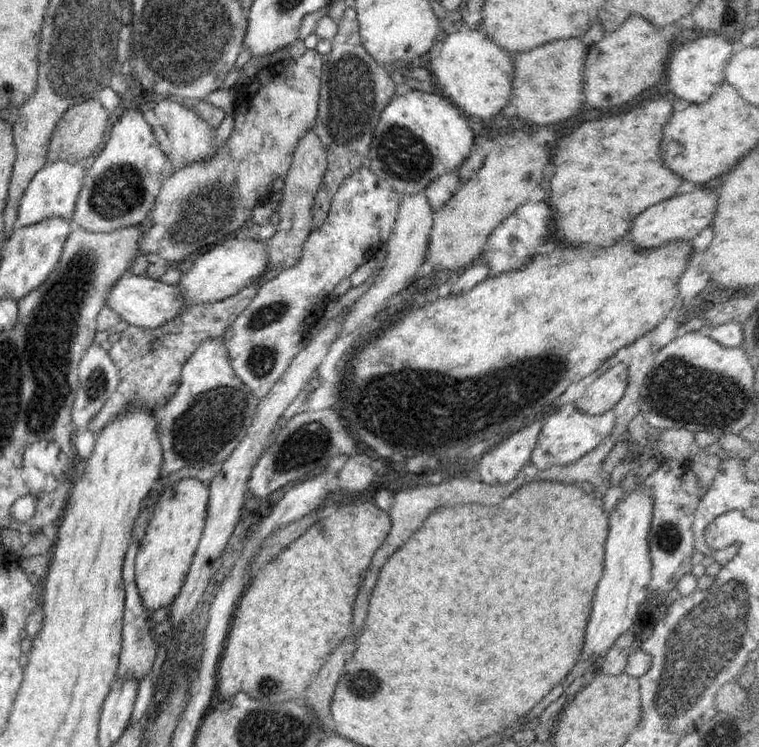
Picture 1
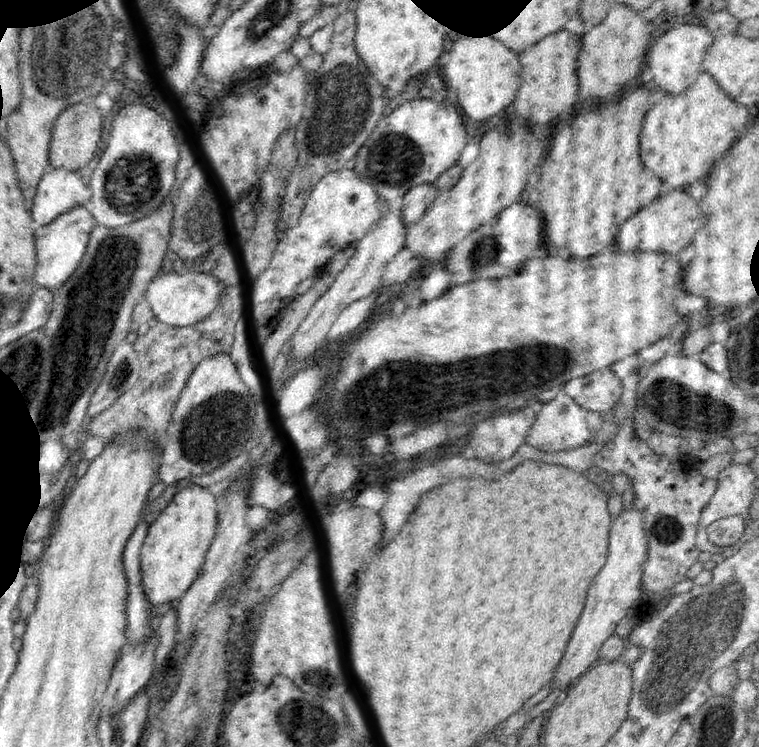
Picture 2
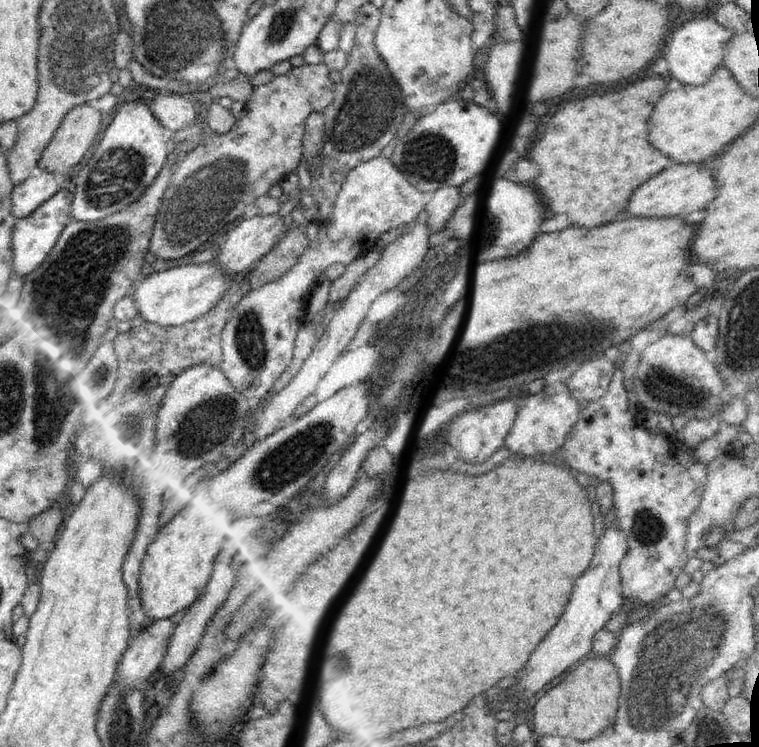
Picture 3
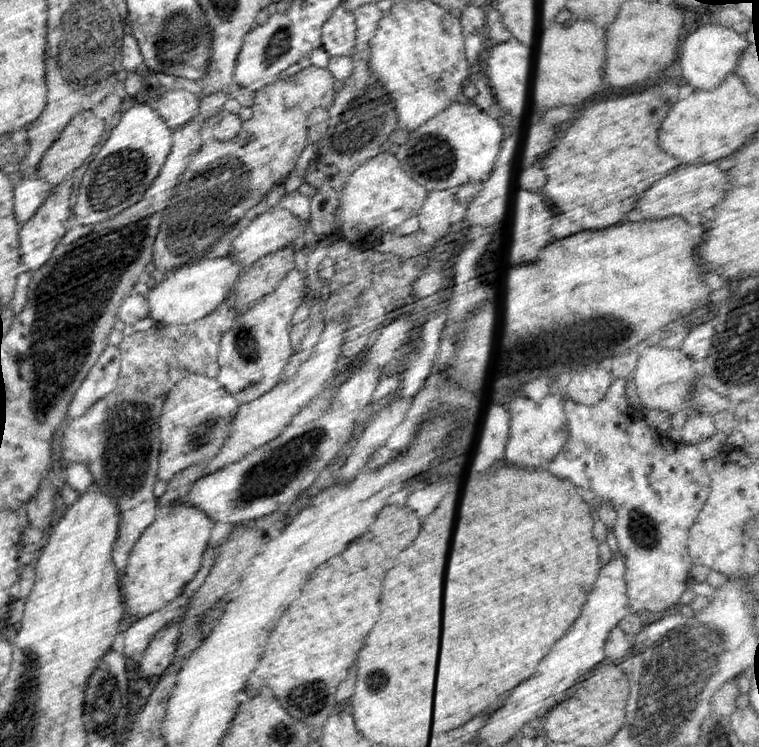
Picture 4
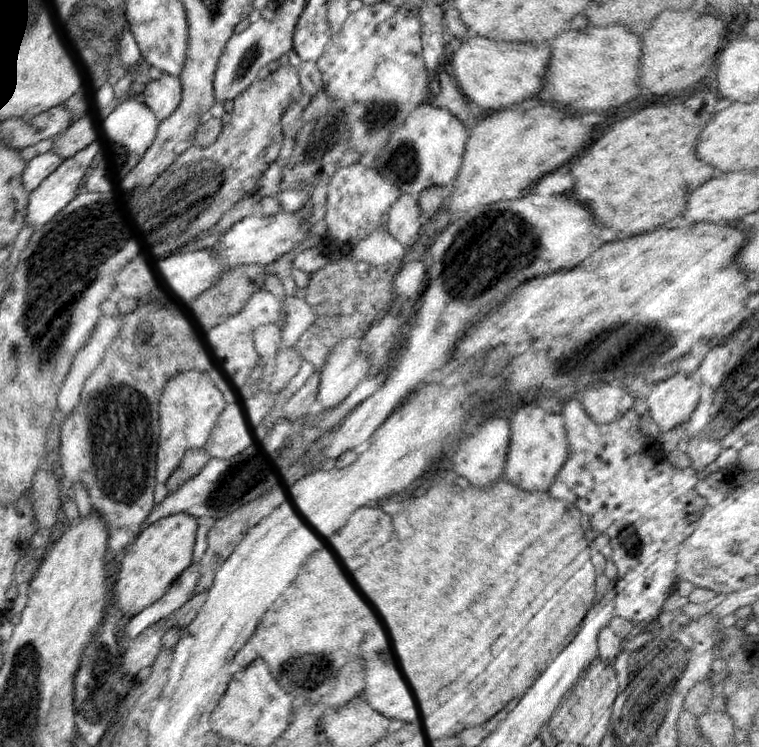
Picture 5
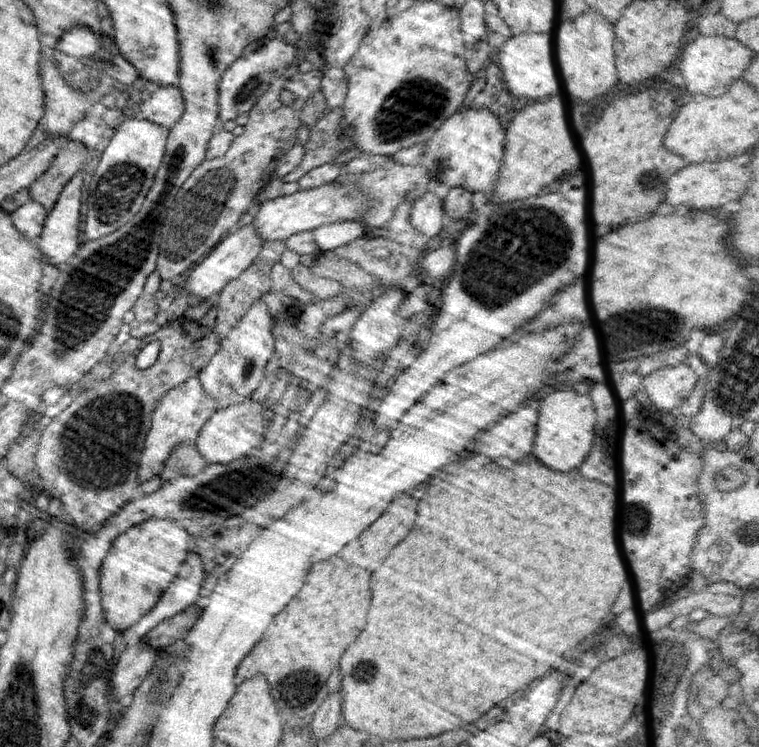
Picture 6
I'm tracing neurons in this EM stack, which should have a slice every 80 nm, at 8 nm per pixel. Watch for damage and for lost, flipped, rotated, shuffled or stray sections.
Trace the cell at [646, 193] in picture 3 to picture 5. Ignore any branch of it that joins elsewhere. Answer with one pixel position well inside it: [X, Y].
[728, 199]

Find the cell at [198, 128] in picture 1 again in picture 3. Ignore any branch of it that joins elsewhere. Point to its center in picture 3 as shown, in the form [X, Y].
[176, 111]

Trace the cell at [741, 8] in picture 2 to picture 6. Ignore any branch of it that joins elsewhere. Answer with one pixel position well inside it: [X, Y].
[749, 2]

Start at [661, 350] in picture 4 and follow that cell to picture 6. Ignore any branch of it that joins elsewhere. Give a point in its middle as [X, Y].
[667, 388]

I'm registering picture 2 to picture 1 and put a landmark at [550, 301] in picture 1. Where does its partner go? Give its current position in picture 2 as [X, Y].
[528, 305]

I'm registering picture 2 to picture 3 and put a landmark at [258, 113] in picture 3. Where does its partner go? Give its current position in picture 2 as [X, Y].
[221, 127]

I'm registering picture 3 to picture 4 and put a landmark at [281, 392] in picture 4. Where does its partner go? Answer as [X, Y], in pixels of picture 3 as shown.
[280, 391]

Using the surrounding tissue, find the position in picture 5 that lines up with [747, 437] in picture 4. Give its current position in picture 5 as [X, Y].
[747, 469]

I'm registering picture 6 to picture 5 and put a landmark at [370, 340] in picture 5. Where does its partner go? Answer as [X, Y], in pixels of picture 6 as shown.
[389, 324]

